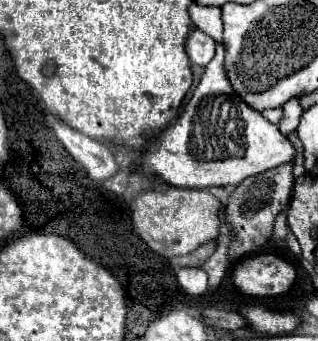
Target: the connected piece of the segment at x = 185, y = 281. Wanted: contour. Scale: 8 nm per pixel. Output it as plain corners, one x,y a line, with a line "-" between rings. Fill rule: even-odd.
180,268
178,270
178,284
190,296
200,296
208,290
208,274
202,268

